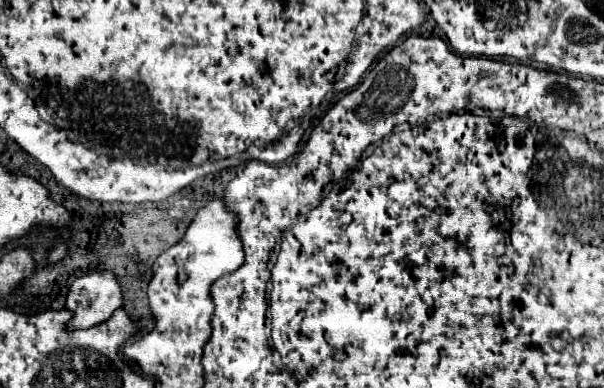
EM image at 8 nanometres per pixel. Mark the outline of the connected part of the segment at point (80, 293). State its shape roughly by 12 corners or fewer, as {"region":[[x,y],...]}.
{"region":[[112,271],[76,279],[66,309],[68,327],[106,321],[124,303]]}

